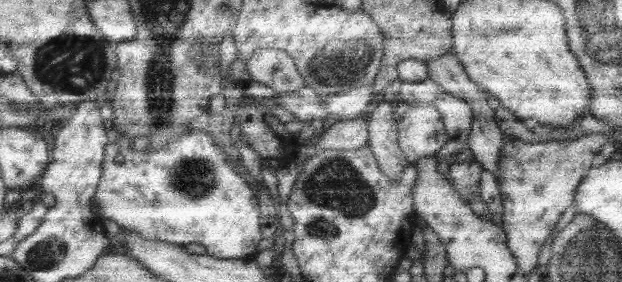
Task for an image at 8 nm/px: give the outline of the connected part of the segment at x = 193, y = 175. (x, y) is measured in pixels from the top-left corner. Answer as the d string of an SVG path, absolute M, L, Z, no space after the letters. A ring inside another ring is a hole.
M188 131L156 151L132 150L132 143L134 141L130 138L119 136L115 143L108 145L105 172L95 197L103 211L101 217L112 219L123 231L140 233L147 239L183 247L199 244L204 253L218 259L254 259L258 242L263 239L256 194L234 166L226 161L225 153L212 142L210 134Z

